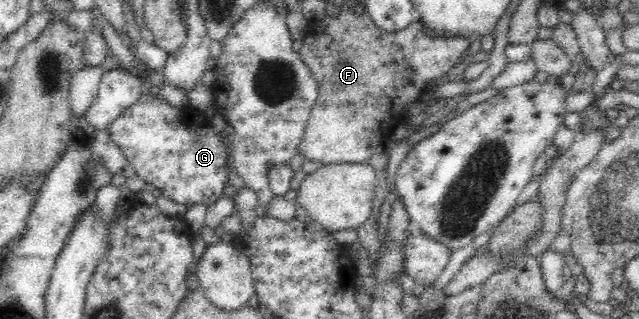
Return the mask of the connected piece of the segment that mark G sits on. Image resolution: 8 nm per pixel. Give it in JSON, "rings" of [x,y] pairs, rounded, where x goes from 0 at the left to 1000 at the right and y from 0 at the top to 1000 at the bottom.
{"rings":[[[230,292],[214,326],[196,342],[169,414],[178,455],[208,520],[219,580],[246,589],[254,611],[293,652],[315,636],[327,652],[352,611],[355,536],[365,524],[365,426],[338,411],[321,351],[299,335],[271,339],[250,298]]]}

